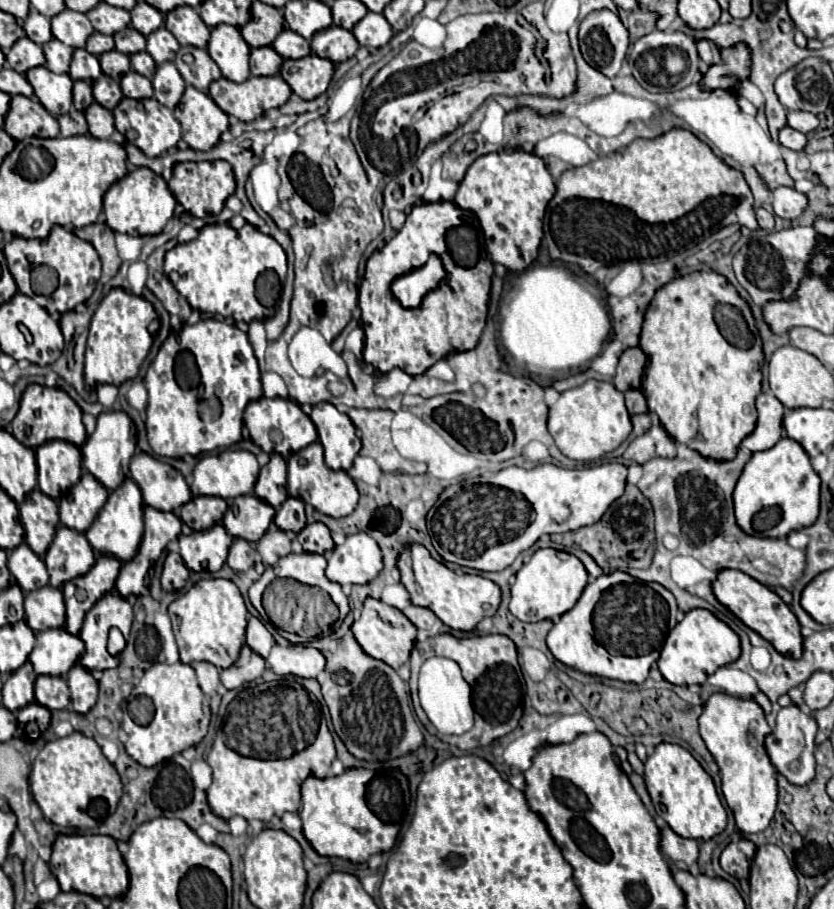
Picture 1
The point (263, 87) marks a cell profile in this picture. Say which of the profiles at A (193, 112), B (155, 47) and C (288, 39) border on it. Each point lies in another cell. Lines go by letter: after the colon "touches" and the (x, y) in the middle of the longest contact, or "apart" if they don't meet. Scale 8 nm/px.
A: touches (217, 105)
B: apart
C: apart

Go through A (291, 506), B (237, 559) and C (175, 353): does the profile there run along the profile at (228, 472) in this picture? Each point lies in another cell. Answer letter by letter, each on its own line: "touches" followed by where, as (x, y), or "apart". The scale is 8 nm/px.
A: apart
B: apart
C: touches (213, 451)

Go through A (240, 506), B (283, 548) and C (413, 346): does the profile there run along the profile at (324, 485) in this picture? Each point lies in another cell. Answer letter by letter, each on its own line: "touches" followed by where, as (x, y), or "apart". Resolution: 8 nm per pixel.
A: apart
B: apart
C: apart

